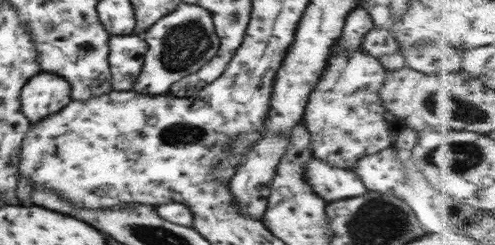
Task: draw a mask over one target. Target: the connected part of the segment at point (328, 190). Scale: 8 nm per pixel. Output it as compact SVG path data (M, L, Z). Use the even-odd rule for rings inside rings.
M311 158L307 162L307 181L314 192L326 203L342 199L364 196L369 190L360 182L354 171L338 168L334 164L324 162L320 158Z

